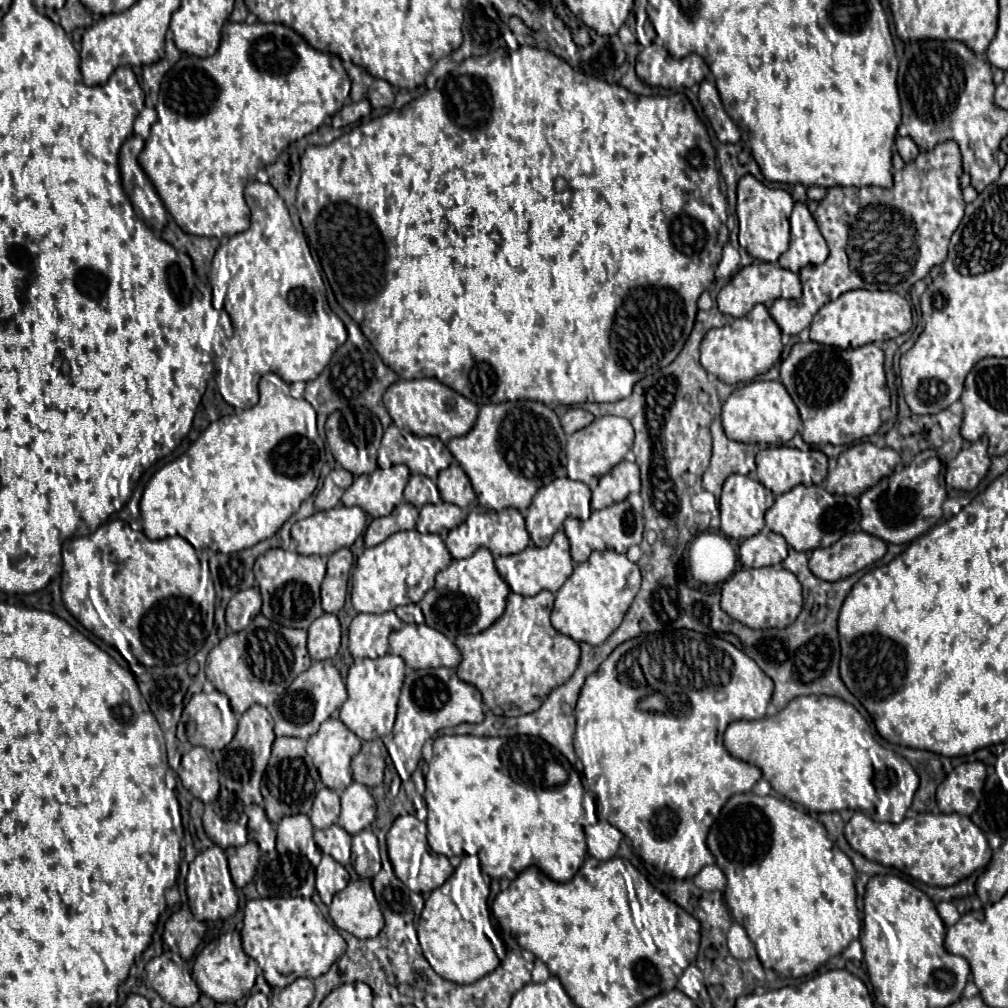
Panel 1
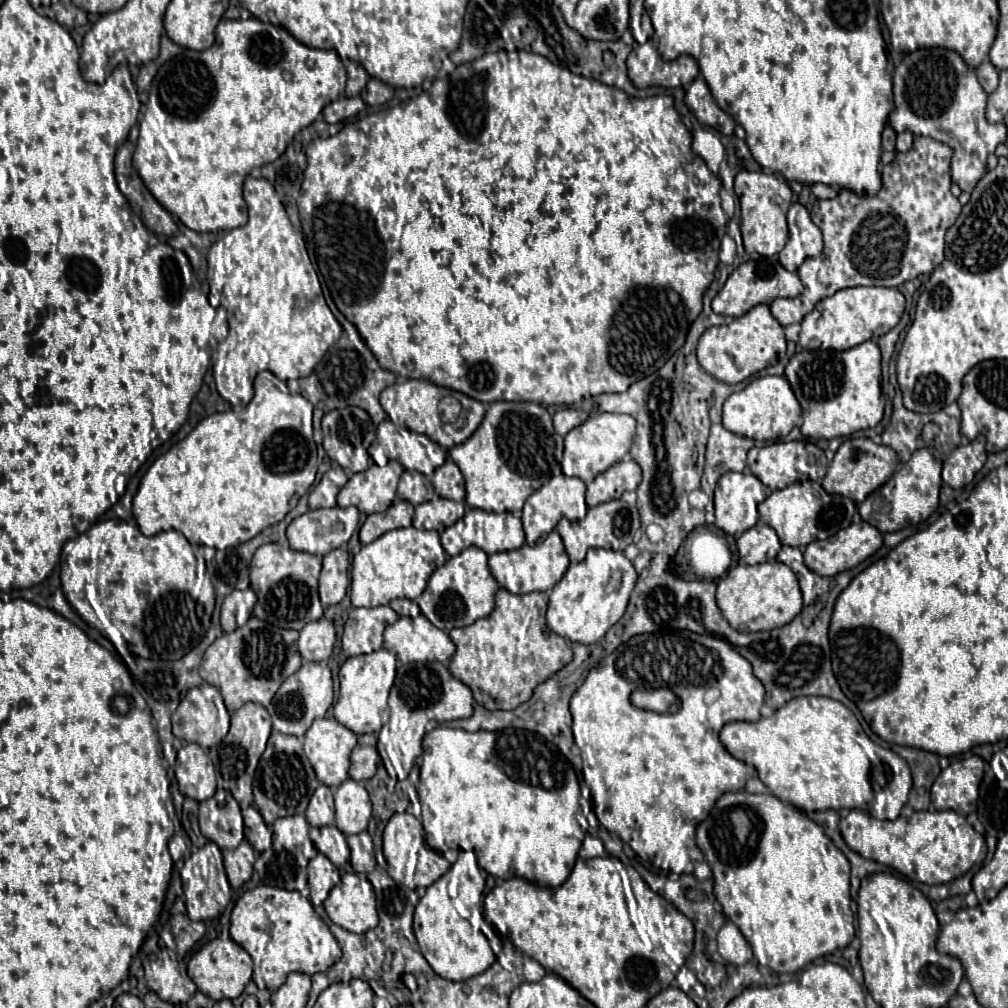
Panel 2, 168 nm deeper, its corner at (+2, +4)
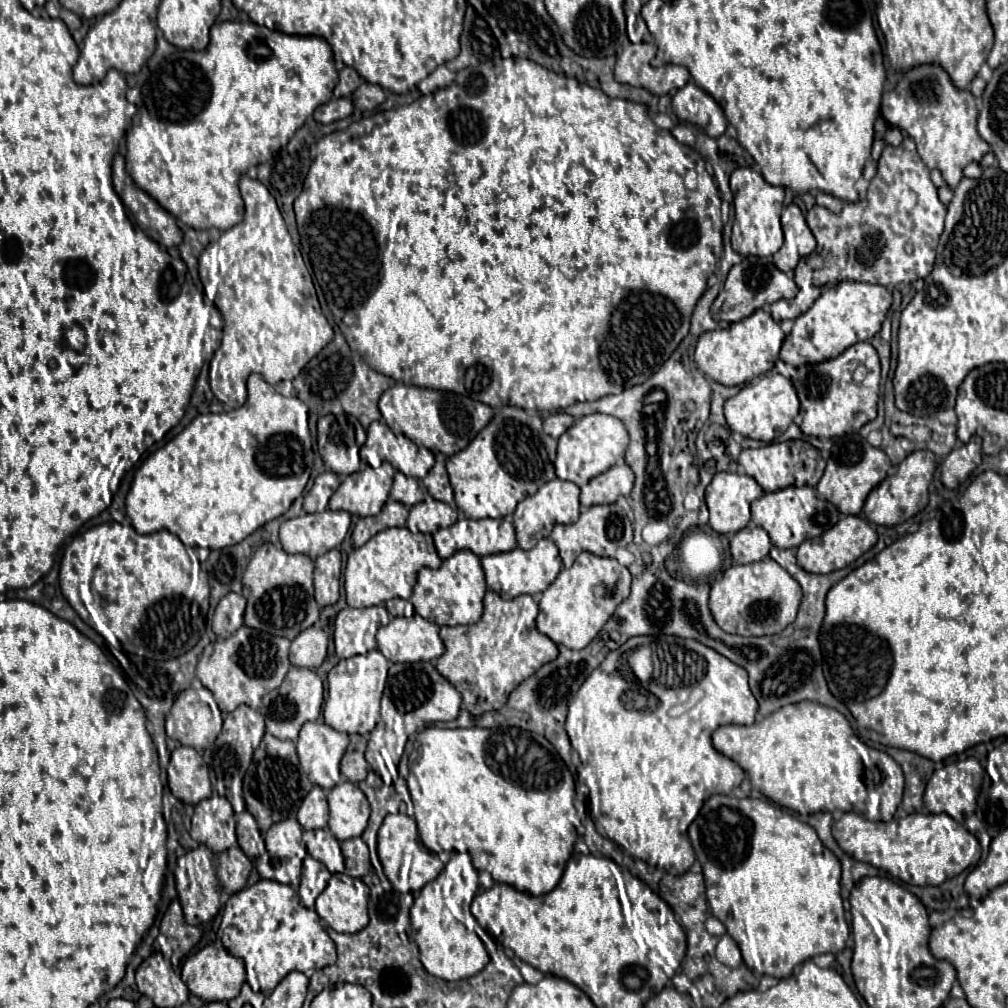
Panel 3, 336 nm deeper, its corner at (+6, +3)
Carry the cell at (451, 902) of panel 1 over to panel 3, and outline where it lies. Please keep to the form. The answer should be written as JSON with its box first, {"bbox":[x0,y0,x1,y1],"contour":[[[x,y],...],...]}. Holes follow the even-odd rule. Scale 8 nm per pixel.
{"bbox":[409,852,498,982],"contour":[[[454,852],[442,873],[420,890],[410,908],[409,917],[416,932],[414,940],[420,950],[420,962],[436,978],[448,982],[470,978],[478,974],[491,958],[498,956],[495,938],[478,922],[476,924],[476,918],[470,912],[472,898],[478,892],[478,880],[479,872],[472,866],[470,856]]]}

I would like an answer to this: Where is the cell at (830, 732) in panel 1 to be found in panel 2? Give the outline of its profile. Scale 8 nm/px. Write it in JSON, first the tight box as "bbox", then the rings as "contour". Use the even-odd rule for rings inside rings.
{"bbox":[720,697,912,821],"contour":[[[826,697],[790,699],[772,717],[756,723],[726,723],[720,731],[720,741],[730,755],[754,765],[762,783],[768,777],[772,795],[806,813],[848,807],[894,821],[912,787],[906,761],[872,743],[852,711],[840,701],[826,701]]]}

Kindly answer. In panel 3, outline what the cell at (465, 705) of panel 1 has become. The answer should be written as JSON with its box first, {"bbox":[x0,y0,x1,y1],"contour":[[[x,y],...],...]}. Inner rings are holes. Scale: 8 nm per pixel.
{"bbox":[365,662,462,784],"contour":[[[412,662],[412,664],[390,664],[388,670],[388,682],[382,696],[382,719],[370,733],[370,738],[365,752],[365,758],[377,774],[382,776],[384,784],[393,784],[399,777],[398,765],[404,753],[406,744],[411,736],[420,728],[428,726],[432,722],[448,722],[458,718],[460,714],[462,696],[458,690],[436,670],[432,662]]]}

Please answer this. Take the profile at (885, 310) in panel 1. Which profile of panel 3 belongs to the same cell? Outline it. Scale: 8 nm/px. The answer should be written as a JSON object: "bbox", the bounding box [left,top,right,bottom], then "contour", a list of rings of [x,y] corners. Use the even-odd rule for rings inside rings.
{"bbox":[780,282,892,366],"contour":[[[866,282],[836,284],[822,292],[822,296],[812,304],[812,308],[794,320],[794,328],[782,344],[780,358],[792,366],[834,358],[852,344],[870,340],[882,328],[890,306],[892,294],[884,286]]]}

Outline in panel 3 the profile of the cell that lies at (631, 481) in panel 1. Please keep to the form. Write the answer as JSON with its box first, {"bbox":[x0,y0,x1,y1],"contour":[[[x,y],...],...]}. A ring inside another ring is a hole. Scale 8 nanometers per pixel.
{"bbox":[580,462,634,508],"contour":[[[622,462],[614,464],[600,476],[592,478],[580,494],[580,504],[584,508],[594,504],[614,504],[618,496],[628,496],[634,486],[634,472],[632,468]]]}

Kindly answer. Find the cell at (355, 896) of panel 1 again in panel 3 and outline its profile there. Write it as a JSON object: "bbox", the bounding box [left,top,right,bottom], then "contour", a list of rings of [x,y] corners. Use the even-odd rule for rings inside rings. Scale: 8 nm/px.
{"bbox":[316,874,368,932],"contour":[[[332,874],[326,892],[316,900],[316,914],[326,922],[326,926],[336,932],[360,932],[368,924],[368,886],[358,880],[358,890],[354,888],[354,878],[348,874]]]}

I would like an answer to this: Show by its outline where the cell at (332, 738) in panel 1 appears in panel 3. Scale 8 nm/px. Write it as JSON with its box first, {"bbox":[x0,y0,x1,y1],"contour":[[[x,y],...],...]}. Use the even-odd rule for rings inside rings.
{"bbox":[298,722,348,790],"contour":[[[306,722],[302,726],[300,738],[298,738],[298,758],[300,758],[300,766],[304,768],[304,772],[310,776],[310,782],[330,790],[340,782],[340,760],[348,748],[348,734],[334,730],[332,726],[328,726],[326,722]]]}

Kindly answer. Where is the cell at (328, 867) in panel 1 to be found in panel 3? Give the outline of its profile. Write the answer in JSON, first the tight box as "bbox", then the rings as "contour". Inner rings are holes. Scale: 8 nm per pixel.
{"bbox":[298,856,332,910],"contour":[[[306,856],[304,866],[302,866],[302,882],[300,882],[300,890],[298,890],[300,902],[312,910],[316,898],[322,894],[322,890],[326,888],[330,878],[332,878],[332,874],[328,872],[328,868],[322,862],[318,862],[312,856]]]}

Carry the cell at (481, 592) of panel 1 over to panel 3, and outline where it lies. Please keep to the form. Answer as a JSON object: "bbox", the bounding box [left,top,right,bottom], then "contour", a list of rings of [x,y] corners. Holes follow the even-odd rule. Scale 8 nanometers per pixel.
{"bbox":[412,550,486,626],"contour":[[[458,550],[442,562],[438,570],[422,568],[412,592],[414,610],[438,626],[476,624],[482,618],[482,598],[486,594],[486,578],[480,558],[470,550]]]}

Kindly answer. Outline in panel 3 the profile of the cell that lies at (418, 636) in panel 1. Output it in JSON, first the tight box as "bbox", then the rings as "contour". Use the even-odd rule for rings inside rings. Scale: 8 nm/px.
{"bbox":[376,616,444,662],"contour":[[[414,616],[414,618],[392,618],[390,624],[378,628],[376,634],[378,640],[378,650],[392,662],[428,662],[428,660],[436,660],[444,654],[444,642],[438,636],[438,626],[424,620],[422,616]]]}

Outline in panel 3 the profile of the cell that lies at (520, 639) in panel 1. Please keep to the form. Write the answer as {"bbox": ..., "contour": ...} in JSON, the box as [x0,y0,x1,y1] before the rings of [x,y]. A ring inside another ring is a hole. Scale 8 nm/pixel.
{"bbox":[436,590,558,716],"contour":[[[488,590],[484,596],[484,614],[476,624],[440,628],[446,652],[438,658],[436,668],[462,694],[466,708],[474,716],[502,708],[518,684],[558,656],[558,646],[538,632],[536,616],[538,604],[532,596],[524,594],[504,600],[494,590]]]}

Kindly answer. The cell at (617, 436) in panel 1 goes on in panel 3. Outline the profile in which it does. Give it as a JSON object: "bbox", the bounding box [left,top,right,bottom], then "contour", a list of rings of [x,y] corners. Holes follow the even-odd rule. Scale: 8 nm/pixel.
{"bbox":[554,414,628,486],"contour":[[[590,414],[570,426],[558,438],[558,458],[554,461],[555,474],[560,480],[570,480],[578,486],[588,484],[594,476],[606,472],[628,448],[628,432],[622,420],[608,414]]]}

